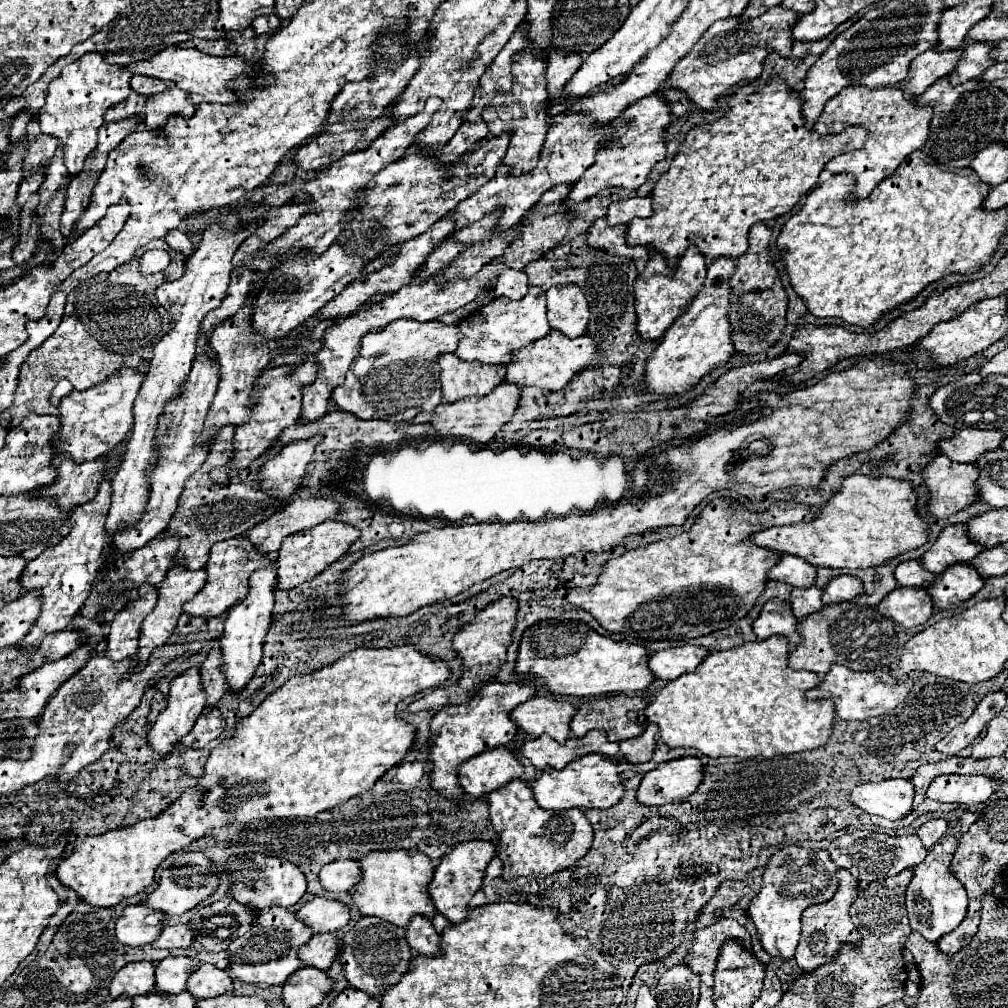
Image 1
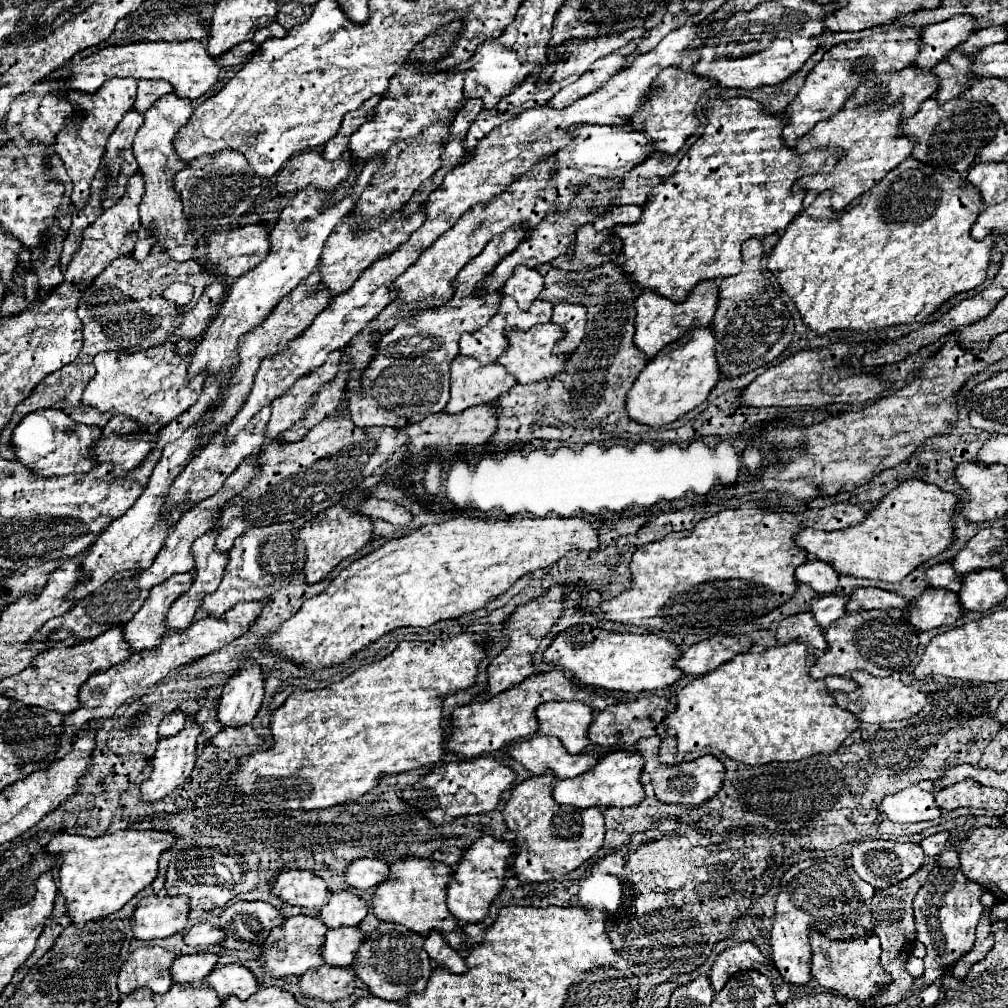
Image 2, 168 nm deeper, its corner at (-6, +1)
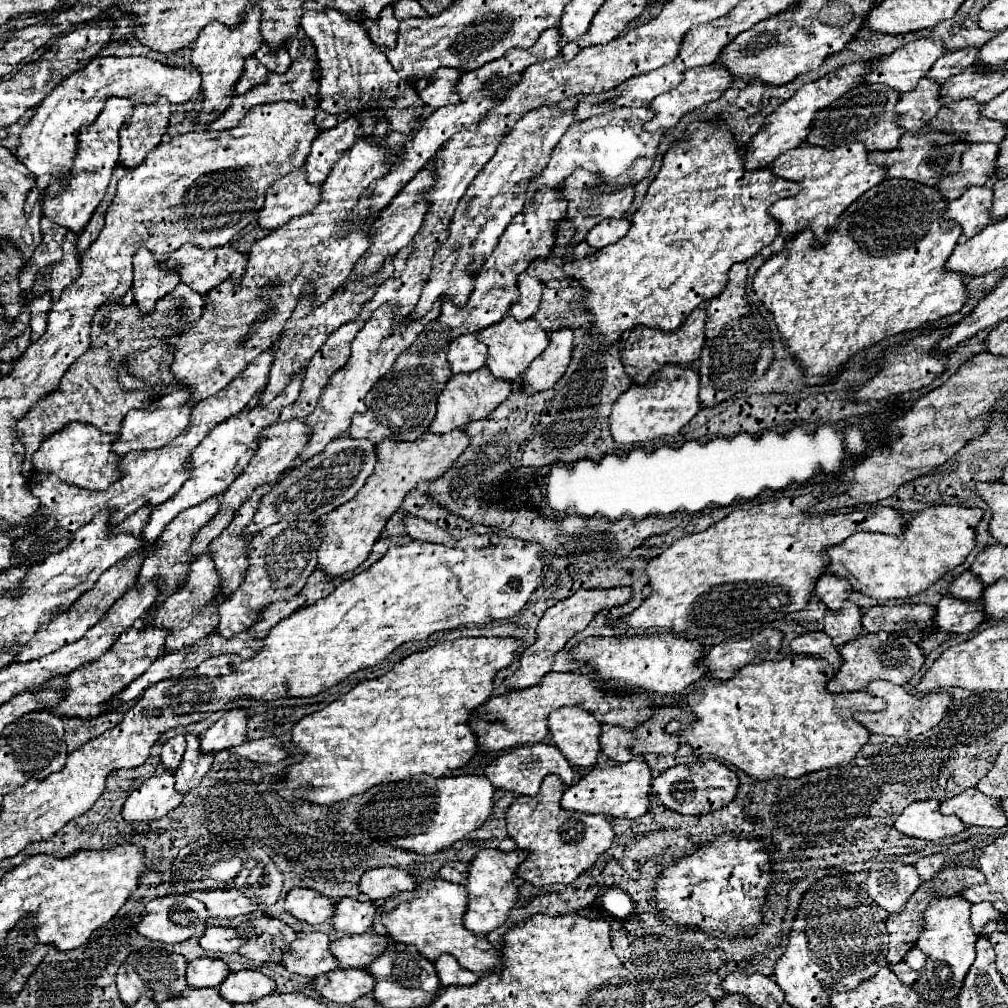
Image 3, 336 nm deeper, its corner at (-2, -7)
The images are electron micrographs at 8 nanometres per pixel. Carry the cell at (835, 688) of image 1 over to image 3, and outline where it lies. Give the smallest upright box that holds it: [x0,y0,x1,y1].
[854,680,952,738]

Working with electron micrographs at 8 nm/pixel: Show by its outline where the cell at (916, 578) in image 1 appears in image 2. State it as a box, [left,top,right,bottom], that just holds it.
[924,562,962,592]

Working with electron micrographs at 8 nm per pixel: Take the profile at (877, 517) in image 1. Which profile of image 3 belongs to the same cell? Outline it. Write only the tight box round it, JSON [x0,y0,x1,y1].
[826,506,984,600]

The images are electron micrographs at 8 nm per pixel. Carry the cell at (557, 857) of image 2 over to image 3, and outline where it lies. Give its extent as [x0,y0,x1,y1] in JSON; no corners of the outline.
[506,774,614,886]

